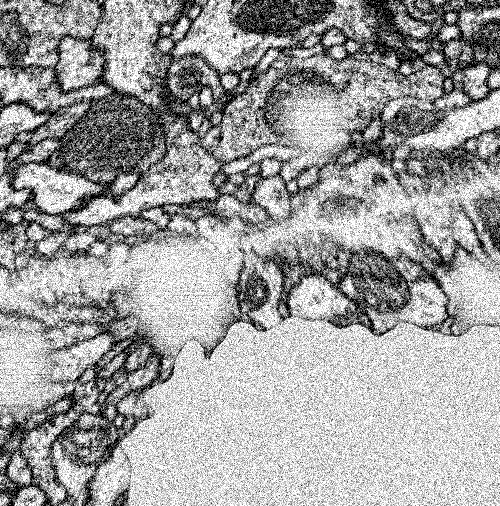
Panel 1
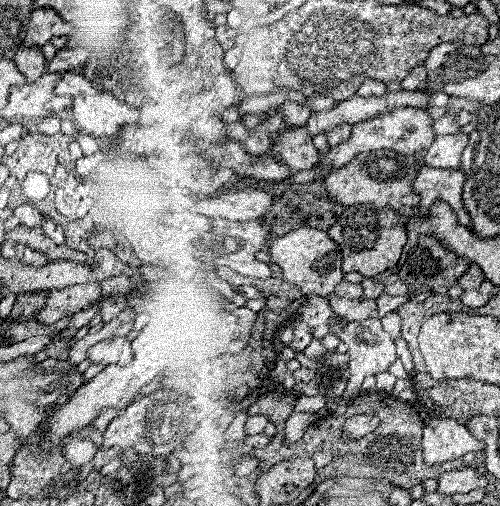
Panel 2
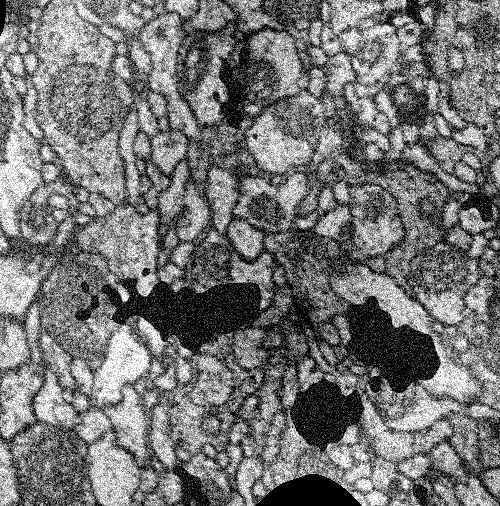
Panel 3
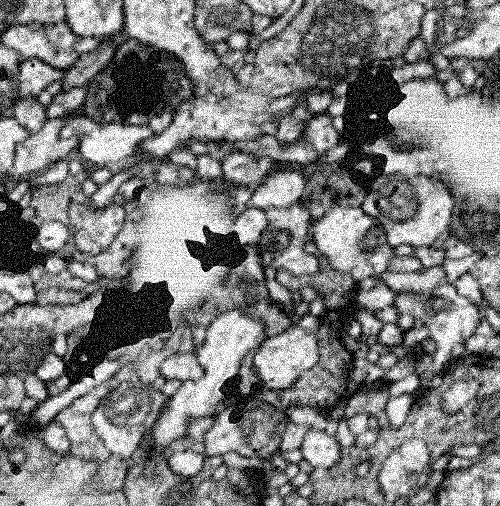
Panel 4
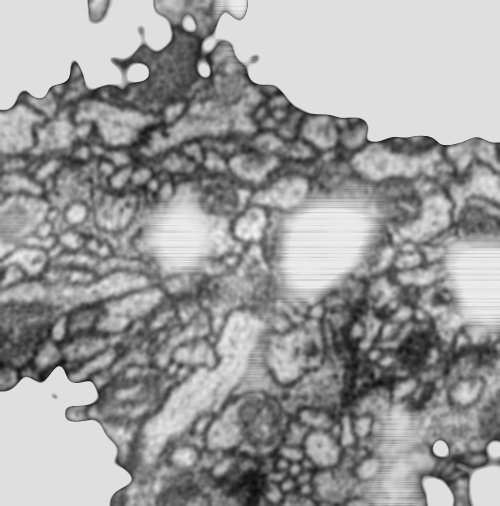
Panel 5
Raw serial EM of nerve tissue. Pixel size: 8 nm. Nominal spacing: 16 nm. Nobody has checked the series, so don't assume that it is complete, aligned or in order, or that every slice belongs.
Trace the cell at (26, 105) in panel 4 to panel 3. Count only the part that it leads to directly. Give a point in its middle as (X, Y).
(94, 423)

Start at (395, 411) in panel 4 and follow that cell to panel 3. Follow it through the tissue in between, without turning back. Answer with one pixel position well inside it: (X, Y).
(472, 135)

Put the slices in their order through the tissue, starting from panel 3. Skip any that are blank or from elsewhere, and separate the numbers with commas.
3, 1, 5, 2, 4

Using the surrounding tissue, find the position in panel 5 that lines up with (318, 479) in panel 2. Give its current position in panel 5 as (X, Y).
(439, 463)

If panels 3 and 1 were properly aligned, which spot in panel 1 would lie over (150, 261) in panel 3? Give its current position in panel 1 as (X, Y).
(168, 199)

